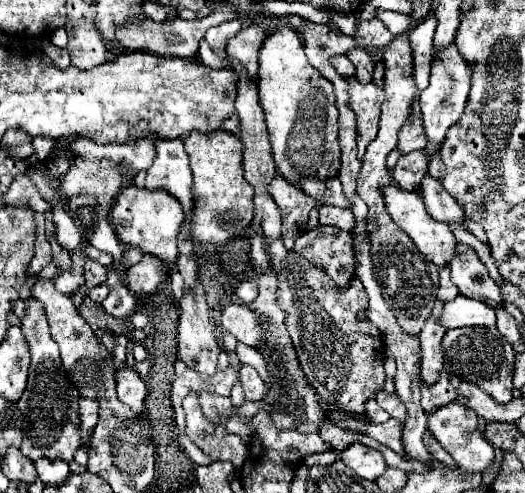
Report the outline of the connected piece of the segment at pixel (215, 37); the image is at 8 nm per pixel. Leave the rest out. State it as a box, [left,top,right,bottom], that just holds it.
[206,20,242,56]

